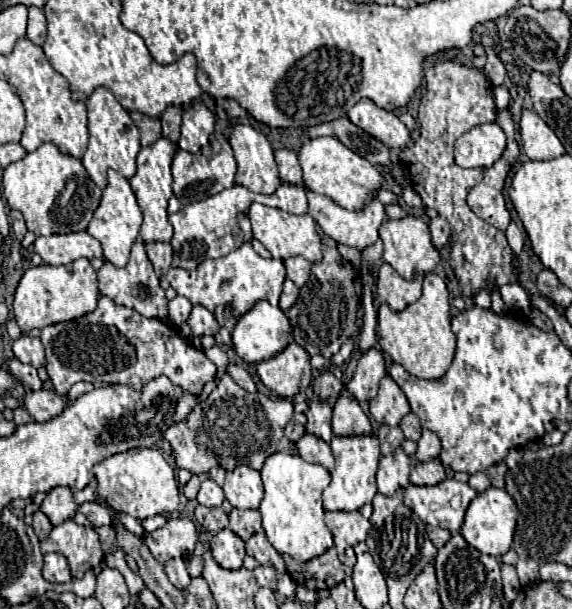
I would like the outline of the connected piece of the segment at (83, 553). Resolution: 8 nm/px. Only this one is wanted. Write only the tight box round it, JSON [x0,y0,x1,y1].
[40,520,102,578]

